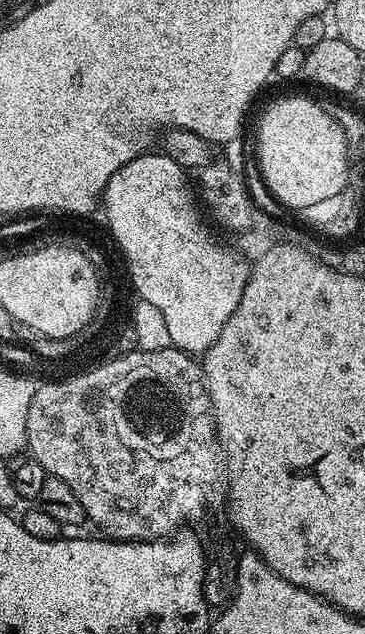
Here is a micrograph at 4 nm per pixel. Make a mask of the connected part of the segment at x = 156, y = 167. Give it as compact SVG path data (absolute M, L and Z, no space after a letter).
M151 153L139 154L129 160L129 164L113 172L109 189L102 197L103 209L115 221L117 240L123 242L123 249L129 252L129 274L139 282L139 289L145 292L146 301L161 310L172 347L184 350L190 356L203 356L217 336L221 336L221 328L225 328L229 316L233 316L233 308L237 308L241 300L241 292L245 292L247 281L243 278L243 262L239 262L235 254L219 250L219 246L207 238L207 230L199 226L195 210L191 210L191 198L187 198L187 189L183 186L187 179L179 174L179 166L175 166L175 162L167 162L165 153Z

